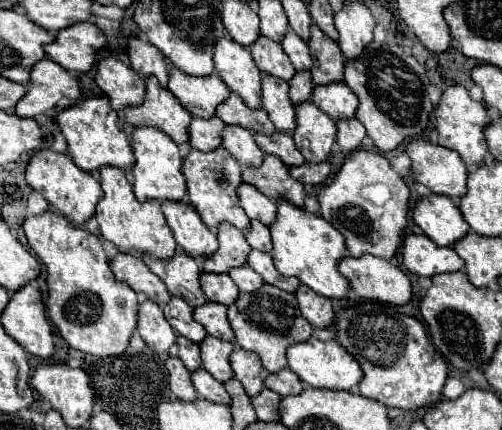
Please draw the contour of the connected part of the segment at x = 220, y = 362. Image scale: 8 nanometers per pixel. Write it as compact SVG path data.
M206 335L206 341L200 343L202 351L202 365L204 369L218 381L226 381L232 377L232 369L228 363L228 355L232 353L234 345L230 341L220 341L212 335Z

